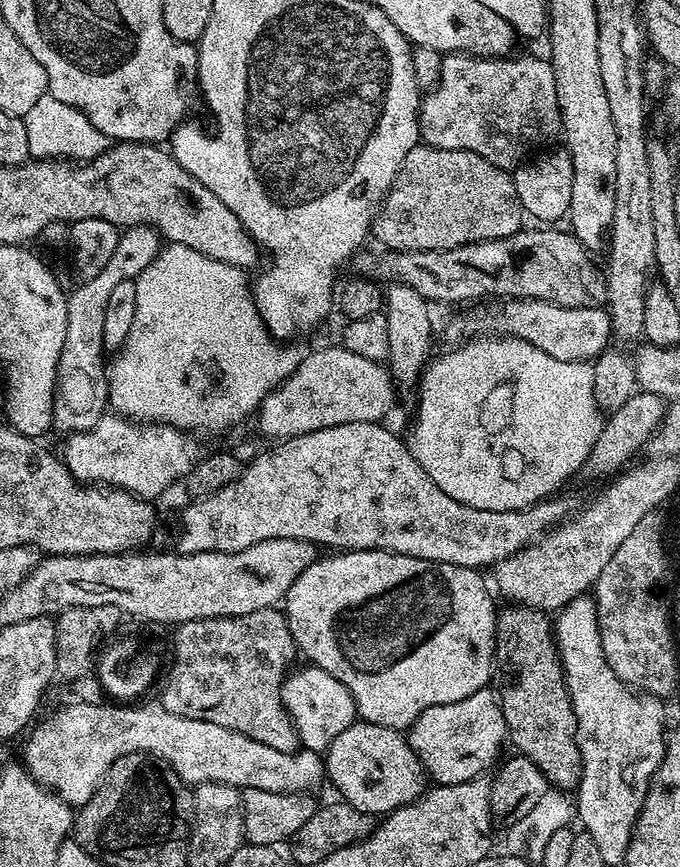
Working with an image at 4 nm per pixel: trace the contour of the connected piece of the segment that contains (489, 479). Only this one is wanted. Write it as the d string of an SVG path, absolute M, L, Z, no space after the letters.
M473 338L448 351L452 352L446 353L445 356L438 357L439 355L437 355L425 367L422 379L418 384L420 409L416 412L414 451L416 461L420 463L422 470L426 470L426 474L430 474L430 478L434 478L438 490L442 490L446 494L450 494L450 498L454 498L466 506L474 506L478 510L494 510L495 512L522 510L559 493L561 491L560 483L579 473L580 467L584 465L594 446L594 442L598 442L598 434L604 429L605 417L594 398L592 364L582 360L562 362L558 358L550 358L550 354L538 350L538 346L530 346L530 342L522 342L515 338Z

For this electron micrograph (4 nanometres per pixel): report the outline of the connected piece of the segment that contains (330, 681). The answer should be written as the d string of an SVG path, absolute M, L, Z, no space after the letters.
M297 667L289 671L285 678L284 708L296 727L301 745L309 752L323 753L330 746L330 742L334 742L334 738L338 738L338 734L346 730L346 726L356 723L356 703L350 690L346 690L346 686L338 682L338 678L326 674L326 670L321 668L307 667Z

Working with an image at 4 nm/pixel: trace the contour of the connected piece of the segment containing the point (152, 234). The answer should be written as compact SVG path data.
M134 226L120 232L118 246L110 254L110 262L98 270L98 274L87 277L73 292L67 293L66 342L62 342L62 354L58 358L56 371L56 393L52 407L52 423L55 431L71 434L90 430L109 411L108 373L106 371L106 349L104 346L104 319L106 306L114 286L123 280L135 281L137 276L154 262L160 253L162 237L155 228Z

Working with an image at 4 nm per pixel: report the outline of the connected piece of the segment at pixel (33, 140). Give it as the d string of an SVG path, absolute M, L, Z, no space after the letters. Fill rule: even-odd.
M45 95L38 98L24 117L26 139L30 141L30 157L37 160L70 160L83 162L101 156L110 146L108 137L86 118L82 110L74 106L66 106L66 102L58 102L58 98Z

